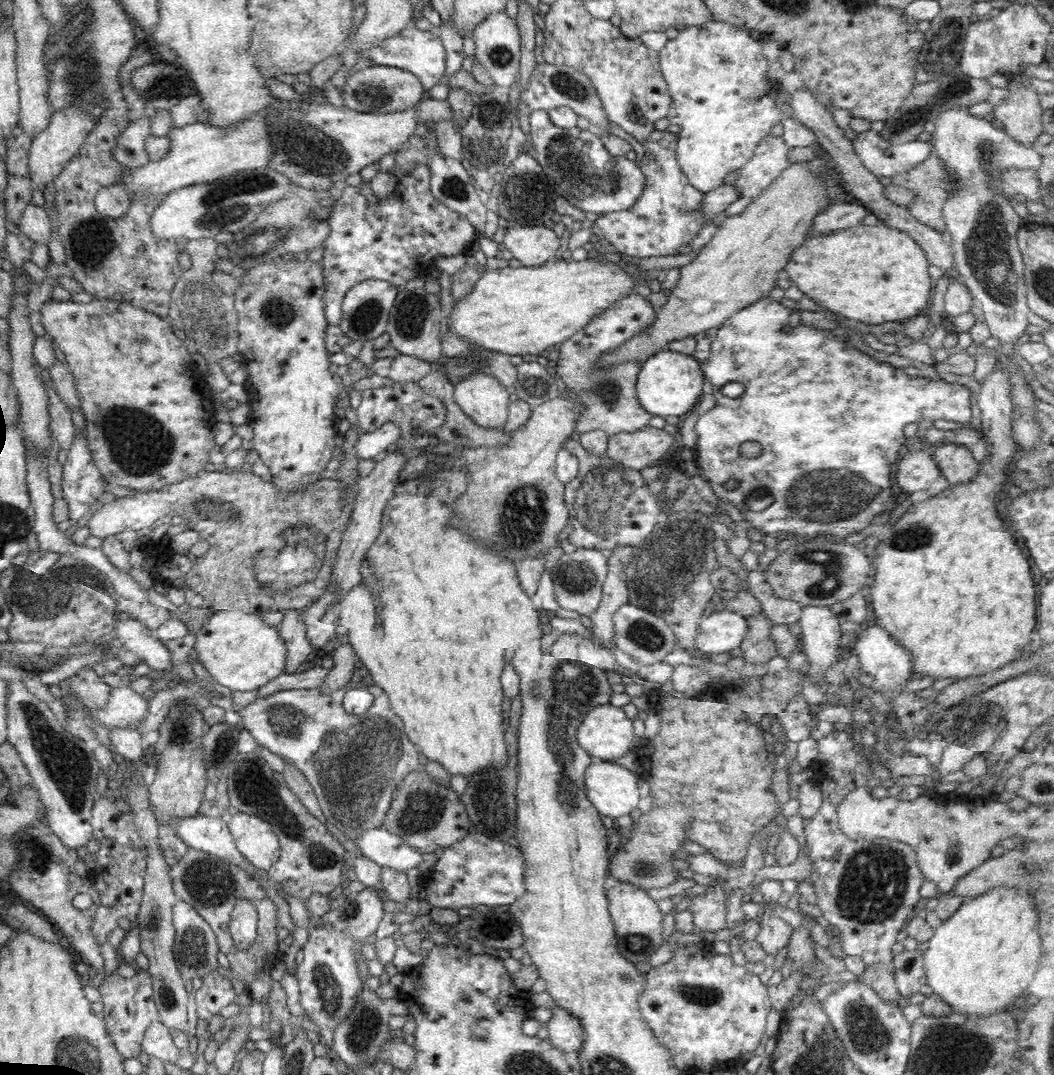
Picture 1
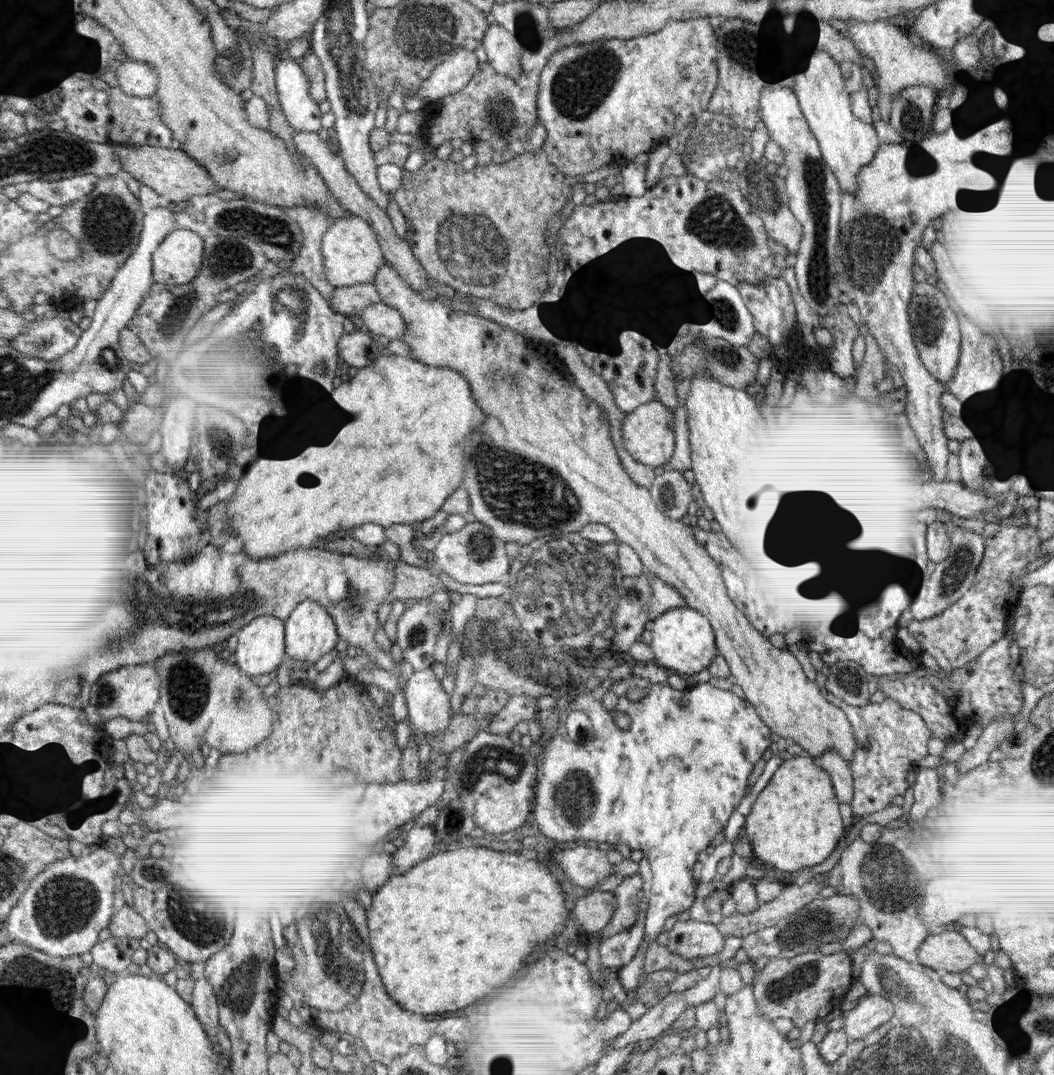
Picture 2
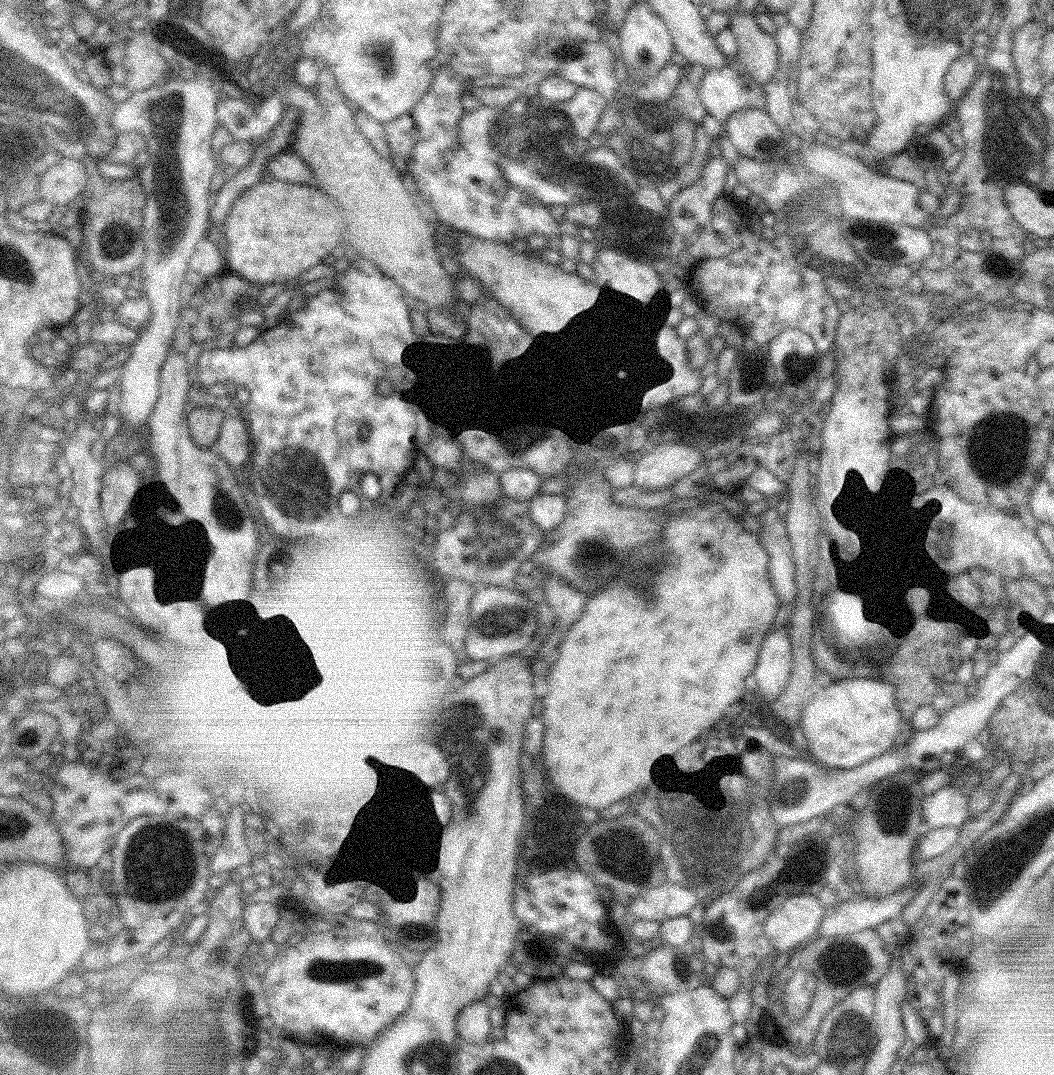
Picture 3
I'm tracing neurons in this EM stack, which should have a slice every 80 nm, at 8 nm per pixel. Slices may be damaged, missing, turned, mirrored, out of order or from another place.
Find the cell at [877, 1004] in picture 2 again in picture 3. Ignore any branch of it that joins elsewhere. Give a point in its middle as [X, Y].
[65, 182]

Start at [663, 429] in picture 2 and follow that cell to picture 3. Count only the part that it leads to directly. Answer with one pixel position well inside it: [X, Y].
[664, 465]

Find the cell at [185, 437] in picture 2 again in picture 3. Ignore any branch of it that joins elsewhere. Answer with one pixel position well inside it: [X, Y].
[672, 900]

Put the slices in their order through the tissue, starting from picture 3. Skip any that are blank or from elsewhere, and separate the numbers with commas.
3, 1, 2

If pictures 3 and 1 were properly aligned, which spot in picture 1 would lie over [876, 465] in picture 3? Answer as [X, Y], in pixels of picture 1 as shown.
[268, 441]

